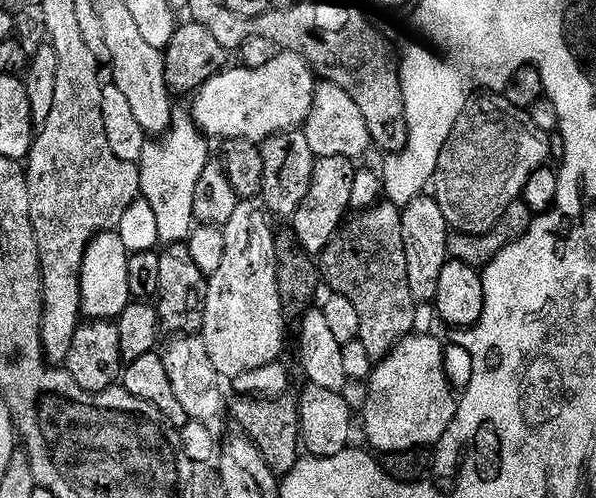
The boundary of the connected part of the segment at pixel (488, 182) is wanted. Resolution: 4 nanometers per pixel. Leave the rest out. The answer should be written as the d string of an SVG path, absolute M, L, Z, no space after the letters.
M477 98L468 103L439 153L431 195L443 209L450 232L488 234L507 213L507 205L520 200L527 177L550 162L548 138L526 120L525 124L520 114L498 103Z

